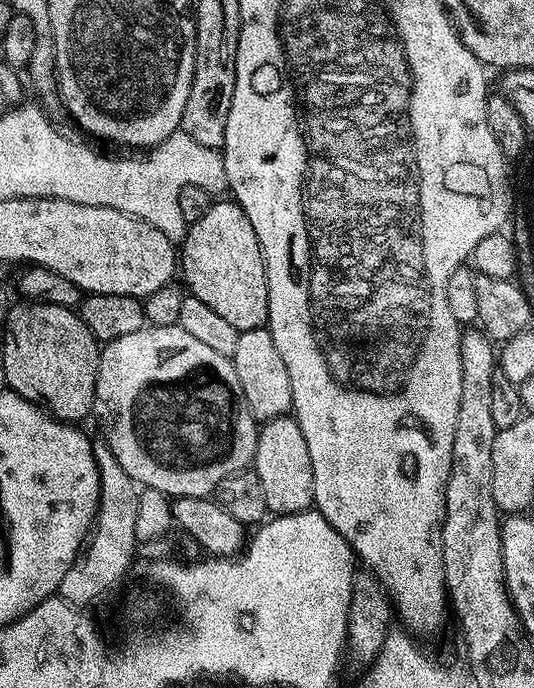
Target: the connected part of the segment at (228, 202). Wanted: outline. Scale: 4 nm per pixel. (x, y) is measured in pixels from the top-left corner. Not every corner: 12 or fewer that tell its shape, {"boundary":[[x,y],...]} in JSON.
{"boundary":[[217,199],[178,252],[191,296],[240,333],[267,325],[258,234]]}

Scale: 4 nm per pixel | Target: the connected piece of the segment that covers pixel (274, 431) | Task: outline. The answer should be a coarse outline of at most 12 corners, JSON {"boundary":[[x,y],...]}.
{"boundary":[[291,415],[263,421],[254,470],[269,513],[313,507],[306,438]]}

